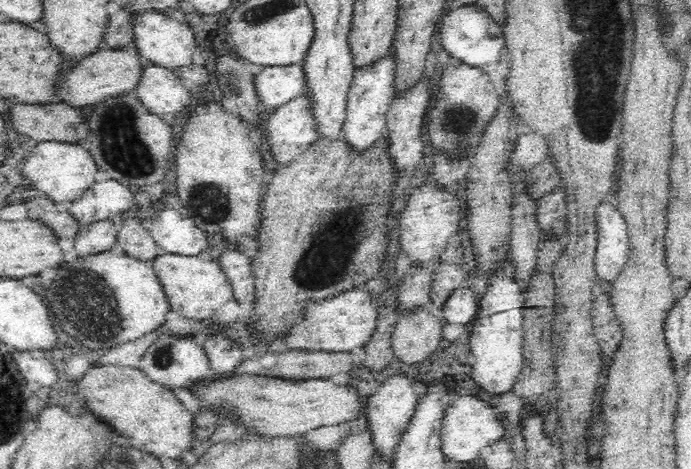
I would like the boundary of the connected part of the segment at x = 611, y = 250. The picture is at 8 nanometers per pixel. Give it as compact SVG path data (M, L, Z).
M601 203L596 210L596 219L598 244L595 272L599 280L612 282L630 256L630 236L618 206Z

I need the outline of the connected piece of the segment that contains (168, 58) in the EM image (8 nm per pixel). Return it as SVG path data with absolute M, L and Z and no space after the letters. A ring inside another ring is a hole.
M144 4L139 10L140 13L133 20L135 32L133 46L139 49L150 64L177 69L196 62L194 54L198 50L198 44L188 24L173 20L161 12L150 10Z

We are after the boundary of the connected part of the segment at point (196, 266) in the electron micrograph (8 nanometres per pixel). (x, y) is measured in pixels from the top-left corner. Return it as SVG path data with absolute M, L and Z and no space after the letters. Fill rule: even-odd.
M165 253L163 256L158 256L153 261L153 264L164 292L168 297L171 310L176 312L180 317L201 322L204 319L214 320L218 317L220 308L230 305L232 300L234 300L232 283L226 274L224 274L218 260L202 260L200 256L178 256Z

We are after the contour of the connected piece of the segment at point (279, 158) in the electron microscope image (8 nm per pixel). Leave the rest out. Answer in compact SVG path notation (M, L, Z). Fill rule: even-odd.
M305 89L304 93L294 100L289 100L286 104L282 104L270 112L264 127L271 146L271 154L277 166L286 164L288 160L292 160L294 156L304 152L310 144L314 144L320 138L318 123L314 118L314 107L314 96L311 96L310 89Z

